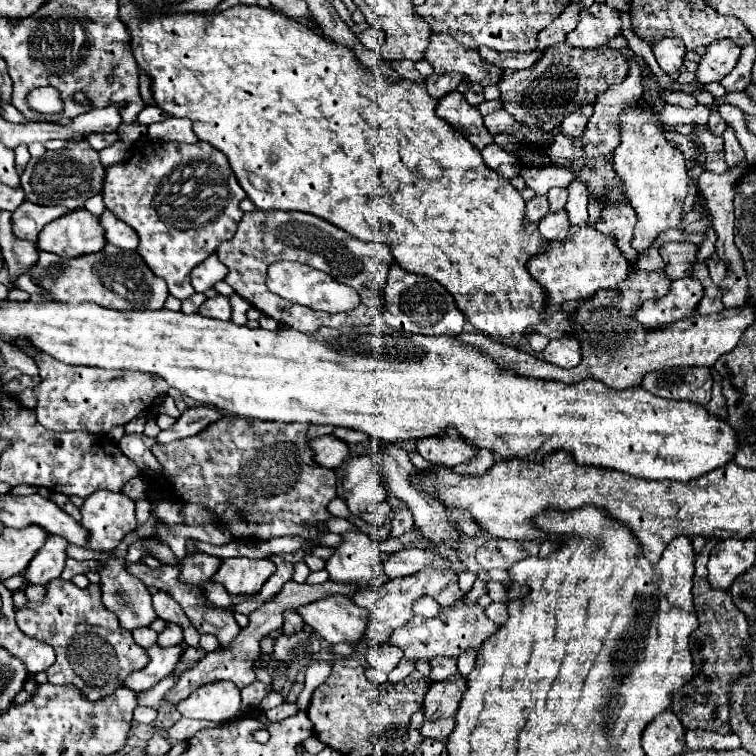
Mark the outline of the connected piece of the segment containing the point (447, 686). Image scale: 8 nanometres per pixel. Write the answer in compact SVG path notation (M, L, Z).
M456 674L454 680L432 682L424 700L424 716L426 718L454 716L464 692L466 692L466 680L460 674Z

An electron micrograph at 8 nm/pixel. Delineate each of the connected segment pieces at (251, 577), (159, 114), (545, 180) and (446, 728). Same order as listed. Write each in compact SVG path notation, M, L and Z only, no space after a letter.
M224 558L214 574L214 582L222 584L230 594L254 594L276 572L276 564L268 558Z
M156 104L146 106L146 108L138 114L138 122L142 122L144 126L150 126L150 124L154 124L154 122L162 122L164 118L168 118L168 114L162 112Z
M546 166L546 168L522 168L522 178L528 188L532 188L536 194L548 194L550 188L556 186L568 186L574 176L564 166Z
M440 718L436 722L424 722L420 732L426 738L438 738L438 740L446 740L448 734L454 730L454 720L448 722L440 722Z

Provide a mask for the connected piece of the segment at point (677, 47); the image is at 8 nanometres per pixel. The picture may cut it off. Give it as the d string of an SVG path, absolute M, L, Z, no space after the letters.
M662 38L652 46L652 52L666 74L674 74L682 66L682 58L686 54L684 44L678 38Z

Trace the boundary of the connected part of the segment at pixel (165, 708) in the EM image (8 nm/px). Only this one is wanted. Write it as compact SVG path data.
M162 700L160 706L158 706L158 718L154 720L154 726L156 726L158 730L170 728L170 726L174 726L174 724L180 720L180 716L182 716L182 714L178 712L176 704Z

